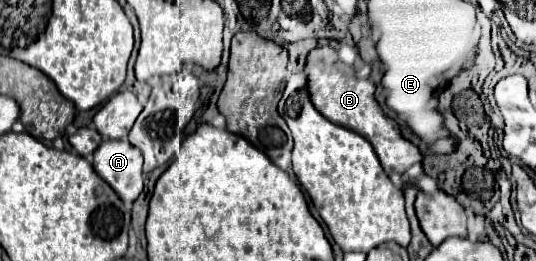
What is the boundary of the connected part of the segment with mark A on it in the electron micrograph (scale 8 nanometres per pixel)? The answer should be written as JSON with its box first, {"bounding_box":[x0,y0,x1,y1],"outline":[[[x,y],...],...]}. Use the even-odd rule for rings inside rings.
{"bounding_box":[93,135,143,203],"outline":[[[128,135],[125,139],[108,139],[102,138],[99,149],[93,153],[93,169],[99,173],[99,177],[103,177],[125,203],[133,203],[139,193],[143,191],[143,155],[139,153],[139,149],[135,149],[129,143]]]}

